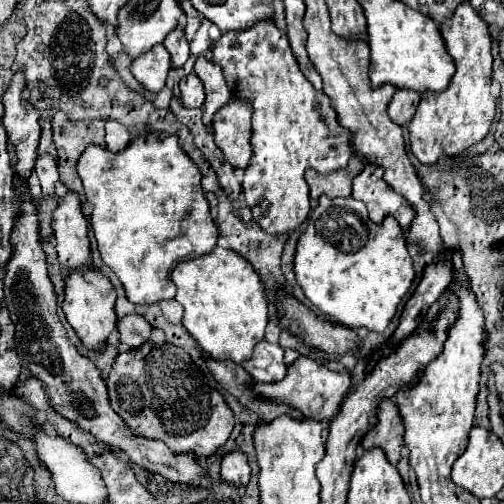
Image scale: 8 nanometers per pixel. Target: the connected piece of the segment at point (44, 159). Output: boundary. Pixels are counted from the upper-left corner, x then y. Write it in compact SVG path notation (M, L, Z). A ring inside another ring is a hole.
M41 153L37 157L35 173L39 175L39 181L41 181L41 187L43 187L43 195L53 195L55 193L53 191L55 189L55 181L59 179L59 171L57 171L55 159L49 153Z

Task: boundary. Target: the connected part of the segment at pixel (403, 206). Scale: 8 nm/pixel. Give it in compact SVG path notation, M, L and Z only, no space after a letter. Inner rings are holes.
M367 163L365 169L353 179L353 197L363 201L369 209L369 217L381 223L385 217L395 217L397 223L407 231L415 213L409 201L395 193L383 179L379 165Z

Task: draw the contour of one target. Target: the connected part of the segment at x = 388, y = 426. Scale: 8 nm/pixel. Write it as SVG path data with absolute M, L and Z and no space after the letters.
M389 399L381 401L379 413L377 413L379 423L363 437L361 447L365 451L369 449L383 449L387 459L397 465L401 459L401 447L403 447L403 421L399 417L397 405L393 405Z

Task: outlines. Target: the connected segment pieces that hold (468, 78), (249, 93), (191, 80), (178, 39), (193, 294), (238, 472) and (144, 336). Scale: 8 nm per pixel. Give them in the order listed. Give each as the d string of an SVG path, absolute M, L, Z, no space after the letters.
M469 1L461 3L455 11L453 17L449 17L441 25L441 35L447 43L449 55L455 59L457 71L449 83L449 87L441 93L423 93L419 109L413 117L413 121L407 125L409 127L409 141L411 141L411 153L423 163L423 165L437 165L443 157L459 157L465 153L471 145L479 143L485 139L485 135L491 129L491 123L495 119L495 109L497 109L497 99L491 97L491 35L487 29L487 23L471 9Z
M263 21L241 33L223 33L221 39L213 47L213 61L223 67L223 75L233 95L243 97L251 101L253 105L253 119L251 119L253 157L251 157L249 167L245 169L245 177L241 183L243 197L253 213L255 223L265 233L271 233L271 235L291 233L309 217L309 211L311 211L309 191L303 179L305 169L311 167L319 173L345 169L347 161L353 157L351 135L345 127L339 125L337 113L331 107L331 99L325 93L317 91L305 79L305 75L301 73L297 65L297 59L293 57L287 35L275 23Z
M191 73L187 77L181 79L179 83L179 89L181 89L181 103L189 109L199 109L203 107L203 101L205 101L205 89L201 85L201 79Z
M177 25L177 29L173 29L173 33L169 33L169 37L165 37L163 45L171 53L171 65L173 67L181 67L189 59L189 43L183 35L181 25Z
M215 247L205 257L179 263L171 279L177 287L175 299L183 305L183 327L199 347L215 361L247 361L253 347L265 339L269 321L269 303L253 265L231 249Z
M231 451L221 459L221 479L245 487L251 477L251 467L243 451Z
M129 313L129 315L125 315L117 321L117 331L121 335L121 343L135 349L135 347L143 345L149 339L153 327L141 315Z

